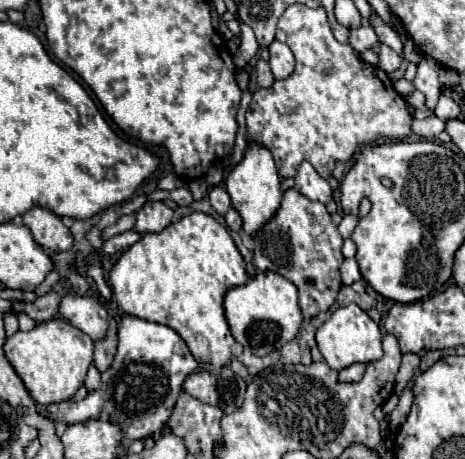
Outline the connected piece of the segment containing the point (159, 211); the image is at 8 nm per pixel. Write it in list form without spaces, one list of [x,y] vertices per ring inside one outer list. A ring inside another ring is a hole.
[[[146,203],[136,215],[136,231],[138,233],[154,233],[166,229],[174,219],[174,209],[166,207],[164,203]]]

